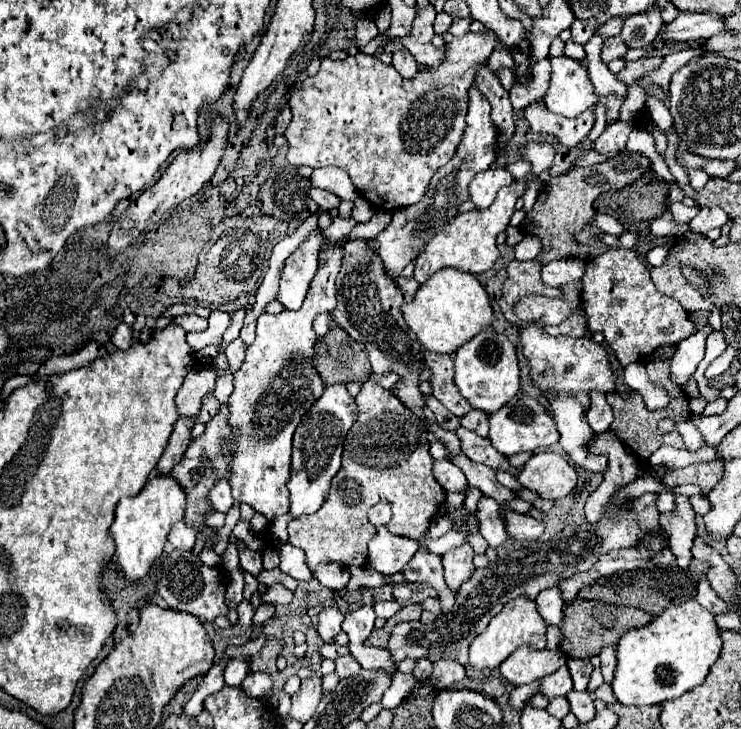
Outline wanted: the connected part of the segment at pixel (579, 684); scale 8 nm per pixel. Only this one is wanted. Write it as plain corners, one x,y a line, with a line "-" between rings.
582,658
570,660
570,662
568,662
568,668
570,668
570,672
572,672
574,690
586,690
588,680
590,680
590,674
592,674
592,670
594,670
594,666
590,664
590,660
582,660

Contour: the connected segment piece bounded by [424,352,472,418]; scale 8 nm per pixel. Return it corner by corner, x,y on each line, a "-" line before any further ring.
426,352
424,354
424,364
432,368
434,376
432,376
432,390
434,396
458,418
464,416
466,412
470,412
470,404
460,396
456,384
454,384
454,360
450,354
440,356
434,352

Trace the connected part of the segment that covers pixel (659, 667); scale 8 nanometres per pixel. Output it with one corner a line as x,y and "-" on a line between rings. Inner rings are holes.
696,600
670,606
648,626
630,630
620,638
616,646
618,666
612,680
614,696
620,704
628,706
674,700
704,682
720,656
720,648
720,628
716,626
712,612
706,612
706,608
702,608

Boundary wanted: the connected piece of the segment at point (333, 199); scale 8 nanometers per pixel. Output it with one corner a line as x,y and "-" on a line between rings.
312,188
310,190
310,196
312,200
322,208
322,210
332,210
332,208
338,208
340,206
340,198
328,190
318,190
318,188

